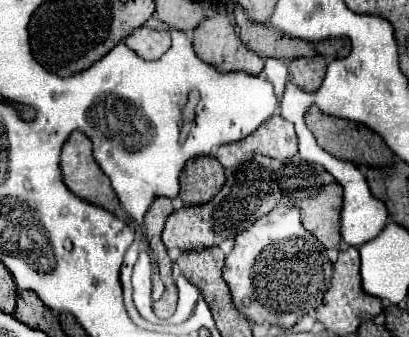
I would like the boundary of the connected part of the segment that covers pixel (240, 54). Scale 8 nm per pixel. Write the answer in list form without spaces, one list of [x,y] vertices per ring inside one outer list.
[[[226,16],[206,18],[194,30],[194,50],[220,72],[242,70],[256,76],[264,68],[264,60],[242,44],[242,38]]]

